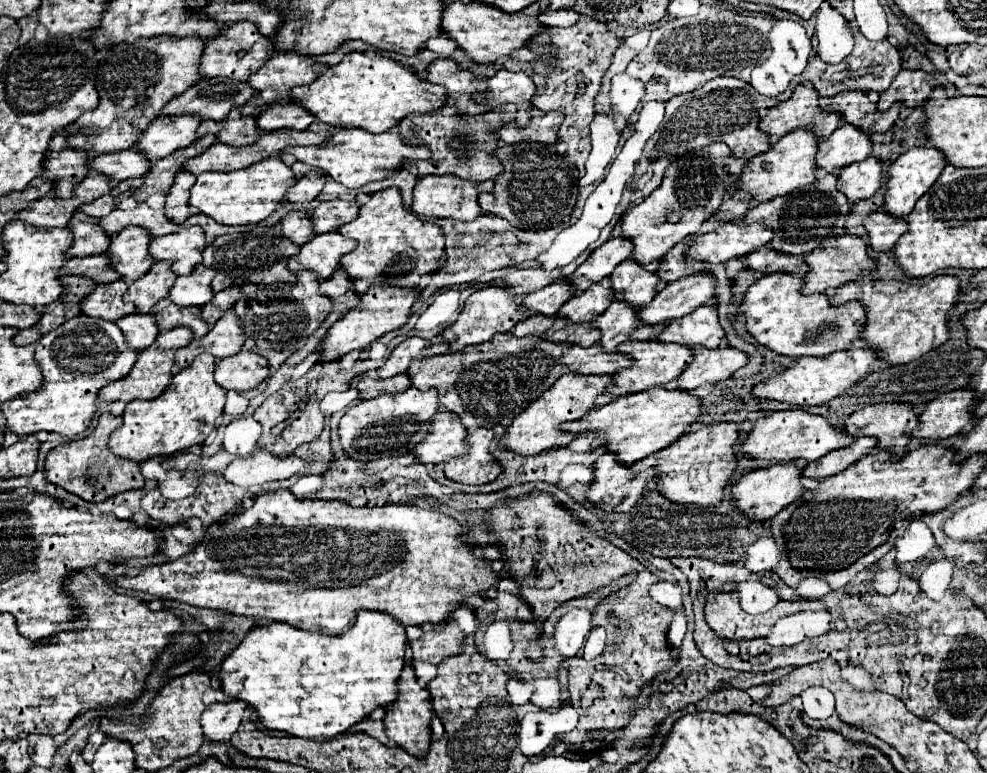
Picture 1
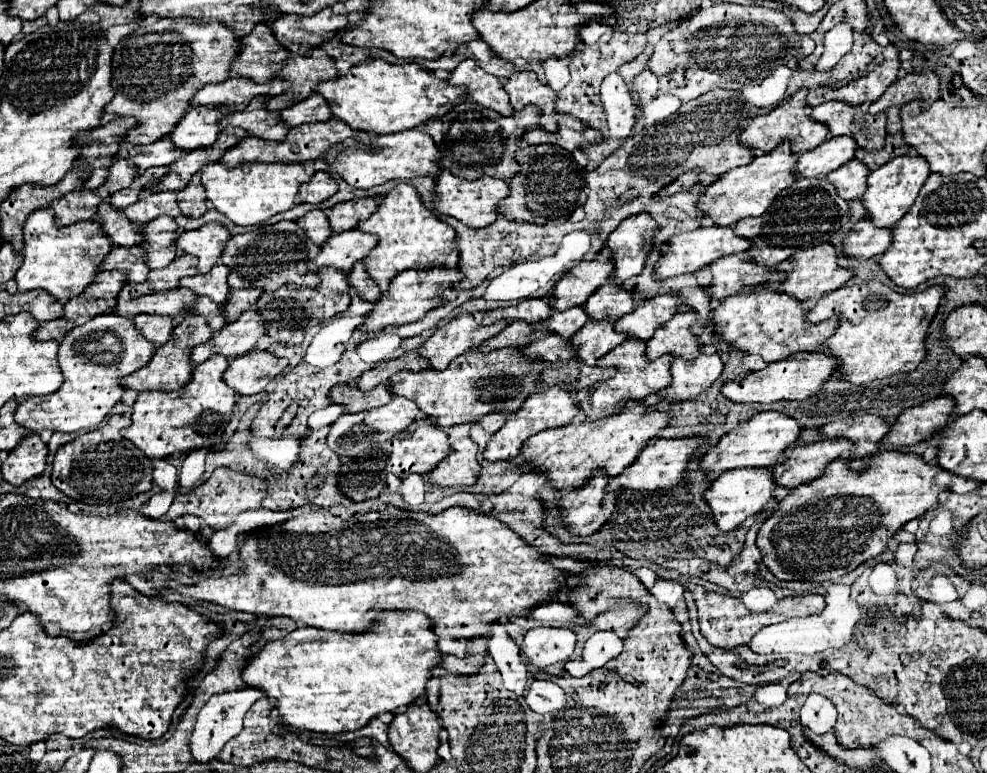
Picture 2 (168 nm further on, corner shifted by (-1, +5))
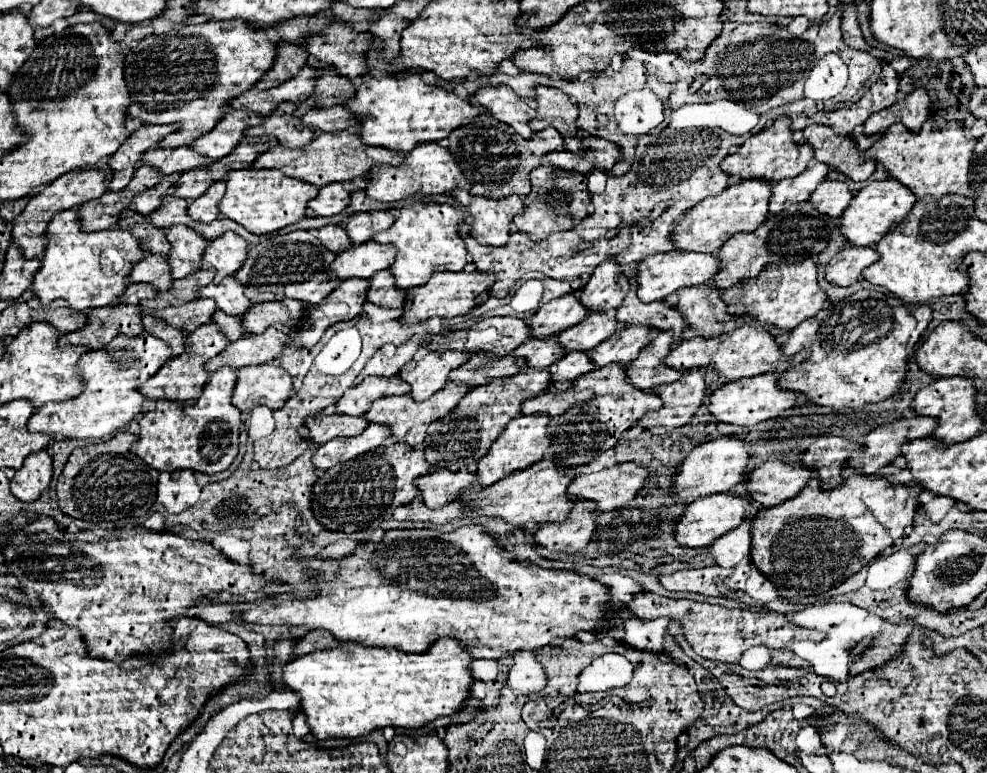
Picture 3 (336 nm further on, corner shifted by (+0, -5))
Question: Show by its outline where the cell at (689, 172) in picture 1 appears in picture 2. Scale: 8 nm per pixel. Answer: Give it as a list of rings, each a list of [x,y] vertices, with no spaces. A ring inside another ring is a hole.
[[[639,213],[621,221],[621,225],[607,237],[615,285],[623,285],[627,279],[643,271],[645,257],[651,251],[651,241],[657,231],[659,225],[647,213]]]

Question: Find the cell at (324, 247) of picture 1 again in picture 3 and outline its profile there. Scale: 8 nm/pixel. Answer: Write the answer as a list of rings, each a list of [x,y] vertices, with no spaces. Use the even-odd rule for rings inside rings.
[[[366,241],[362,245],[352,245],[348,251],[338,253],[328,273],[334,279],[348,279],[348,277],[370,279],[376,271],[388,269],[394,257],[396,257],[396,249],[392,245]]]

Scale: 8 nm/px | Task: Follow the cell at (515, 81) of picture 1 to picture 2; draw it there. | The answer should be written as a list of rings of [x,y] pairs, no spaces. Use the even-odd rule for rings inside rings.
[[[533,71],[513,73],[505,83],[505,91],[509,93],[515,111],[521,111],[525,105],[537,105],[541,111],[549,115],[557,113],[555,109],[557,93],[549,85],[543,85],[537,79],[537,73]]]

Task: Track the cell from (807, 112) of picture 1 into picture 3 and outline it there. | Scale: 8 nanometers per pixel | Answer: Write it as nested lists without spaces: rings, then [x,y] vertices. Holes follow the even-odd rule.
[[[778,117],[770,127],[750,135],[736,153],[724,157],[724,161],[720,163],[720,167],[730,173],[730,175],[738,175],[740,179],[752,179],[752,177],[760,177],[760,179],[768,179],[768,181],[780,181],[784,177],[796,177],[800,175],[808,161],[814,157],[814,149],[810,145],[798,145],[792,141],[792,129],[790,129],[790,117]]]

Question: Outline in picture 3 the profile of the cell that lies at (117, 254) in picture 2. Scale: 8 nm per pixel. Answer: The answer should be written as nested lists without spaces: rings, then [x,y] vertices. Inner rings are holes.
[[[146,253],[142,261],[134,265],[130,271],[132,283],[150,283],[156,291],[170,289],[170,271],[166,269],[166,255],[164,253]]]

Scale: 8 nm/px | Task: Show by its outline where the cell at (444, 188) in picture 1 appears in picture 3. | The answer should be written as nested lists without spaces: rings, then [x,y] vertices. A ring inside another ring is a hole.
[[[518,195],[502,199],[472,197],[466,209],[472,219],[470,235],[480,245],[504,245],[510,235],[512,217],[522,213],[522,199]]]

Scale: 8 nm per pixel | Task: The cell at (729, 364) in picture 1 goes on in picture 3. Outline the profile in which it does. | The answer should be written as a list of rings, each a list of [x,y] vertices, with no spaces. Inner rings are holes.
[[[690,369],[684,379],[674,383],[664,383],[654,387],[656,395],[664,401],[662,409],[646,413],[638,425],[652,429],[652,427],[680,427],[690,421],[690,417],[698,411],[708,395],[708,385],[704,375],[698,369]]]

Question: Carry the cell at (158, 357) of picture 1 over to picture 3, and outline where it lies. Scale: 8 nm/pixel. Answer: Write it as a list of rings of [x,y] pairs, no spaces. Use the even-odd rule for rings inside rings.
[[[206,323],[206,325],[198,327],[194,333],[186,335],[184,353],[166,361],[166,365],[162,365],[162,369],[158,369],[158,373],[154,373],[154,377],[150,377],[146,381],[146,385],[140,387],[140,391],[152,401],[156,401],[156,399],[172,399],[172,401],[198,399],[202,393],[202,387],[208,381],[208,373],[204,371],[204,363],[208,359],[216,357],[222,349],[226,349],[226,345],[228,345],[226,337],[220,333],[220,329],[214,323]]]

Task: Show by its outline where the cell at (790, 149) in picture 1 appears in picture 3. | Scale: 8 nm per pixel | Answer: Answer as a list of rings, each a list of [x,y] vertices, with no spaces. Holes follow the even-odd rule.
[[[742,179],[736,185],[726,187],[716,197],[706,197],[696,207],[688,209],[684,219],[674,225],[672,241],[682,251],[716,253],[734,233],[756,231],[768,217],[768,201],[772,197],[772,183],[764,179]]]

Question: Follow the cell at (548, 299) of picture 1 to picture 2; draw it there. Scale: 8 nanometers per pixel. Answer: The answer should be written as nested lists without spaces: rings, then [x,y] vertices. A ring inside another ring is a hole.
[[[547,297],[545,299],[525,299],[517,305],[511,305],[511,307],[505,307],[505,309],[493,309],[493,311],[487,311],[483,313],[483,325],[489,325],[489,323],[495,323],[495,321],[525,321],[529,325],[537,323],[537,321],[543,321],[547,319],[549,315],[547,313],[553,313],[553,309],[549,307],[549,301]]]

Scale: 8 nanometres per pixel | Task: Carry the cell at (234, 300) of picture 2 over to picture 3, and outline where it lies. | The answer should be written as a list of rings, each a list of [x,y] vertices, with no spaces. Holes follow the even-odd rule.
[[[282,299],[282,301],[266,301],[252,305],[242,315],[242,327],[248,333],[262,333],[266,327],[282,323],[288,327],[296,327],[304,317],[304,305],[296,299]]]

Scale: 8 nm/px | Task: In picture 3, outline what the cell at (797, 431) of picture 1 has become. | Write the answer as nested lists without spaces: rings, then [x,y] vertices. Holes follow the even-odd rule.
[[[720,437],[708,443],[702,443],[692,449],[692,453],[680,463],[676,479],[674,479],[674,493],[676,499],[684,503],[692,503],[698,497],[712,495],[712,493],[726,493],[736,485],[744,483],[748,477],[748,445],[738,437]]]

